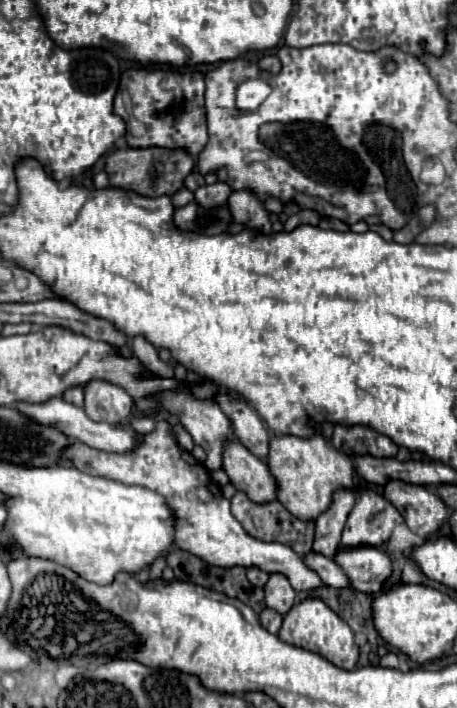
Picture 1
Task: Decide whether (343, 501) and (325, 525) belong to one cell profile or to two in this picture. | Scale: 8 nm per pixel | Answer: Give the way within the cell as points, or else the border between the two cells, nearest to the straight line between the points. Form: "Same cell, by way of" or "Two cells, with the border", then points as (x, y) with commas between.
Same cell, by way of (323, 522)

